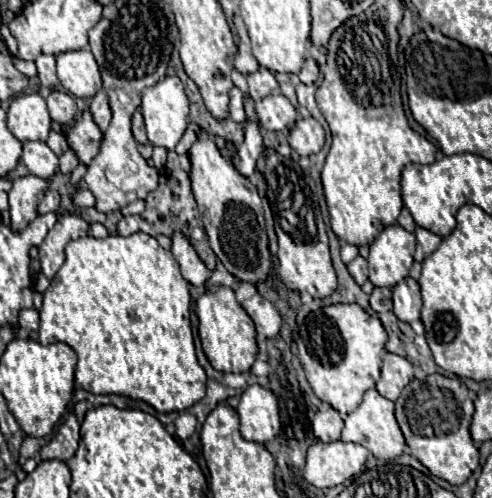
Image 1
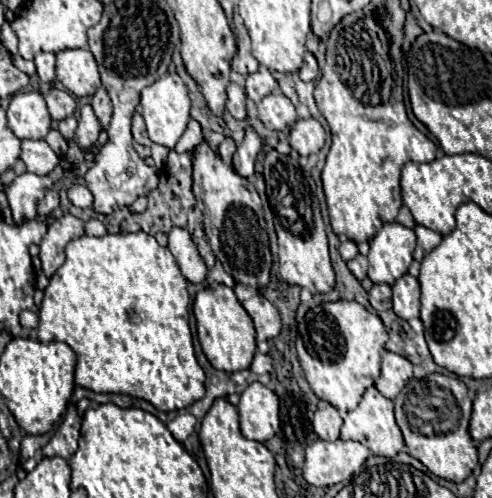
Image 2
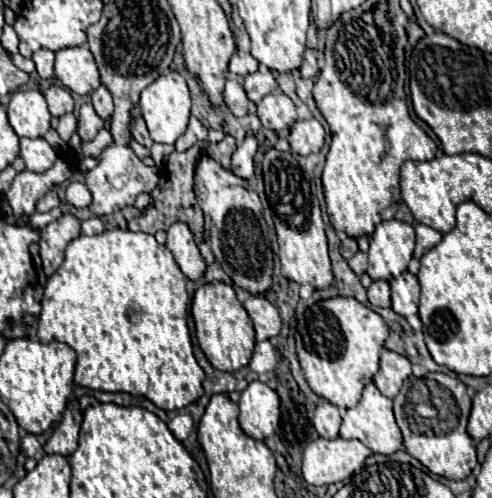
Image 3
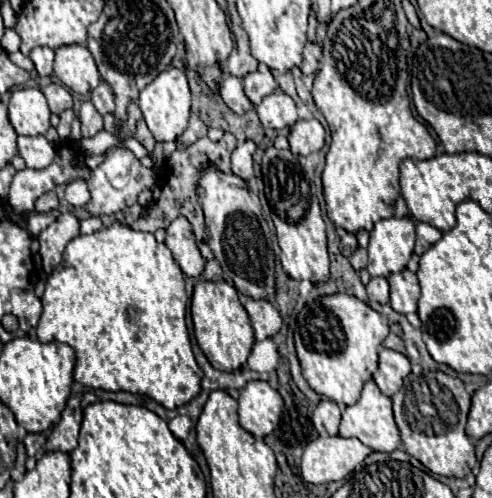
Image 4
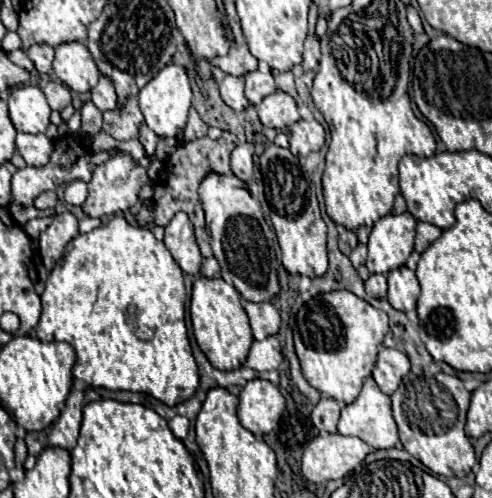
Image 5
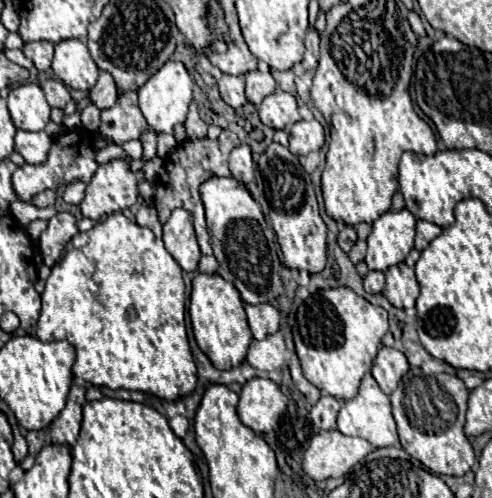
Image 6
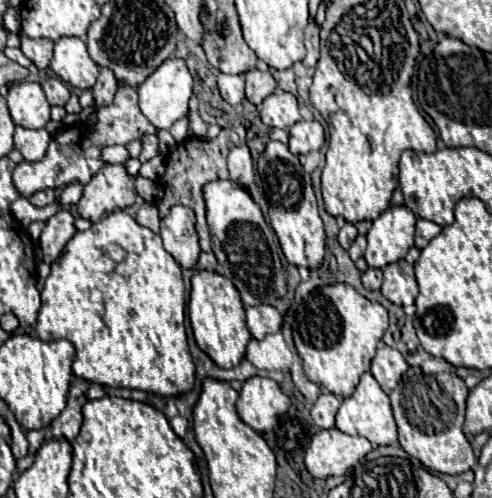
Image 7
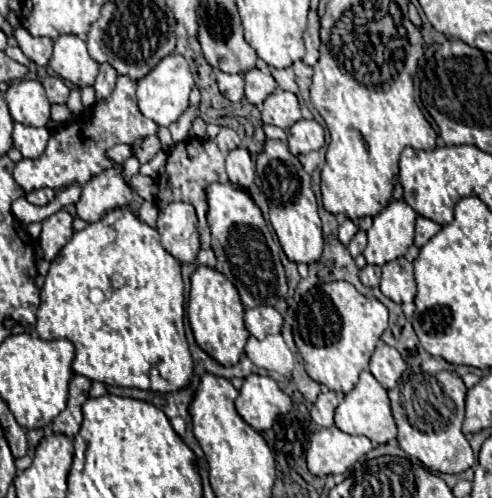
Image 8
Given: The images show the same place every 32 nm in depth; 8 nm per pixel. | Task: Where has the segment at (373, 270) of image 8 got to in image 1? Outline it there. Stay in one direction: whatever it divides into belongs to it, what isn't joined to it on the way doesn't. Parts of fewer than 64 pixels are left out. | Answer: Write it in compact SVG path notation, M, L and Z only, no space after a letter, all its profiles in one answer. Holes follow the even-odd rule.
M374 288L370 294L370 306L376 312L388 312L392 310L392 290L390 288Z

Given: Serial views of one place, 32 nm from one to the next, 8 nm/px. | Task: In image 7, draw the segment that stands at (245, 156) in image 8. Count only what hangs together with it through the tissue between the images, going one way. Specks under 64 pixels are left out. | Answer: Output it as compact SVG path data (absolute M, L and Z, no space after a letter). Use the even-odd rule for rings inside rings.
M238 146L228 154L228 172L230 172L230 180L236 184L250 186L254 182L256 170L248 146Z

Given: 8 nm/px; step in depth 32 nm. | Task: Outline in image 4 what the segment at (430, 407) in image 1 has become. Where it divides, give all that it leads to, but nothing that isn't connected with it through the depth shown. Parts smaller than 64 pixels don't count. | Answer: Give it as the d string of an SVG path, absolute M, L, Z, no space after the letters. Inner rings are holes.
M436 372L432 378L436 380L436 386L430 388L426 376L408 374L404 386L392 396L400 438L404 450L420 460L430 472L448 478L464 478L476 464L474 444L464 432L470 410L470 394L464 390L460 378L448 376L444 372Z

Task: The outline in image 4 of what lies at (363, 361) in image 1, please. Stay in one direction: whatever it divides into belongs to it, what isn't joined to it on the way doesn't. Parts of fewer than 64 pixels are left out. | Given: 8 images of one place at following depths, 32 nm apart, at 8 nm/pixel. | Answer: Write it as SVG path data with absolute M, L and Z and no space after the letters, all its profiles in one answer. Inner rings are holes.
M336 292L320 296L298 314L298 332L302 342L296 344L296 354L306 382L340 406L352 406L360 398L360 390L378 364L378 348L388 336L388 320L366 302L352 294Z

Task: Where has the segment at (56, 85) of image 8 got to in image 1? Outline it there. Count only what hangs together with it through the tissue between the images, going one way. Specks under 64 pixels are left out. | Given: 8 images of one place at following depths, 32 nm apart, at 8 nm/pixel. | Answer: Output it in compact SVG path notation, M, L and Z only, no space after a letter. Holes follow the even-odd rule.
M52 90L48 94L46 102L48 102L50 118L58 124L68 124L70 120L74 120L74 116L78 112L78 106L76 106L74 98L66 92L60 92L60 90Z

